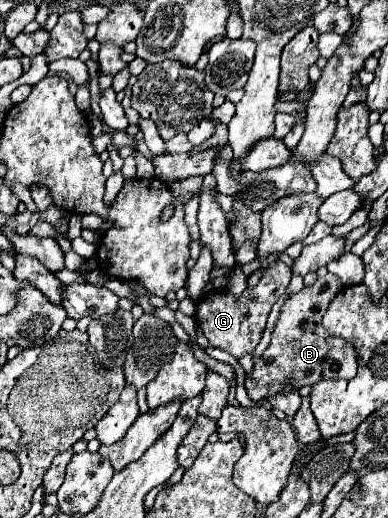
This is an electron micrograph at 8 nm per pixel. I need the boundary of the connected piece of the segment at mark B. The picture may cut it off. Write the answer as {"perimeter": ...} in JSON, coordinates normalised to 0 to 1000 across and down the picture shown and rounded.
{"perimeter":[[[843,527],[822,535],[802,554],[781,554],[771,566],[750,569],[719,604],[709,624],[698,662],[678,678],[678,685],[657,697],[652,716],[631,728],[631,751],[652,778],[683,774],[698,763],[729,759],[735,743],[750,743],[750,755],[776,751],[781,743],[812,743],[827,732],[910,732],[920,720],[920,681],[915,670],[863,647],[848,647],[832,627],[838,589],[858,581],[858,573],[879,558],[879,542],[869,531]]]}

